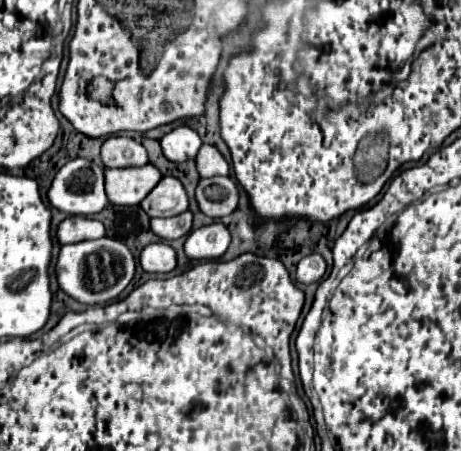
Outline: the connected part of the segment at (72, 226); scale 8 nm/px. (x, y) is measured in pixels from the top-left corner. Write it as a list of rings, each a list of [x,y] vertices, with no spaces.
[[[66,217],[58,227],[58,241],[66,243],[80,243],[86,239],[100,239],[106,235],[106,229],[98,219],[88,217]]]

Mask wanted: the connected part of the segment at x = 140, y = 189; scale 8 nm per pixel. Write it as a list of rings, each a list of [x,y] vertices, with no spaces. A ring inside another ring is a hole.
[[[154,165],[132,169],[106,169],[106,193],[112,205],[140,205],[162,173]]]

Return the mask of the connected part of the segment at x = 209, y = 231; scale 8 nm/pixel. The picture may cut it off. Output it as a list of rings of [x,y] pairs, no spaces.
[[[212,223],[192,231],[186,239],[186,255],[190,259],[218,259],[230,245],[230,231],[224,223]]]

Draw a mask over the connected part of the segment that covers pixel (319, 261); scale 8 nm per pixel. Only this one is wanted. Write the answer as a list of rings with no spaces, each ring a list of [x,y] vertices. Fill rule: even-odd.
[[[308,255],[298,263],[296,269],[296,279],[304,285],[308,283],[316,283],[326,271],[326,261],[322,255]]]

